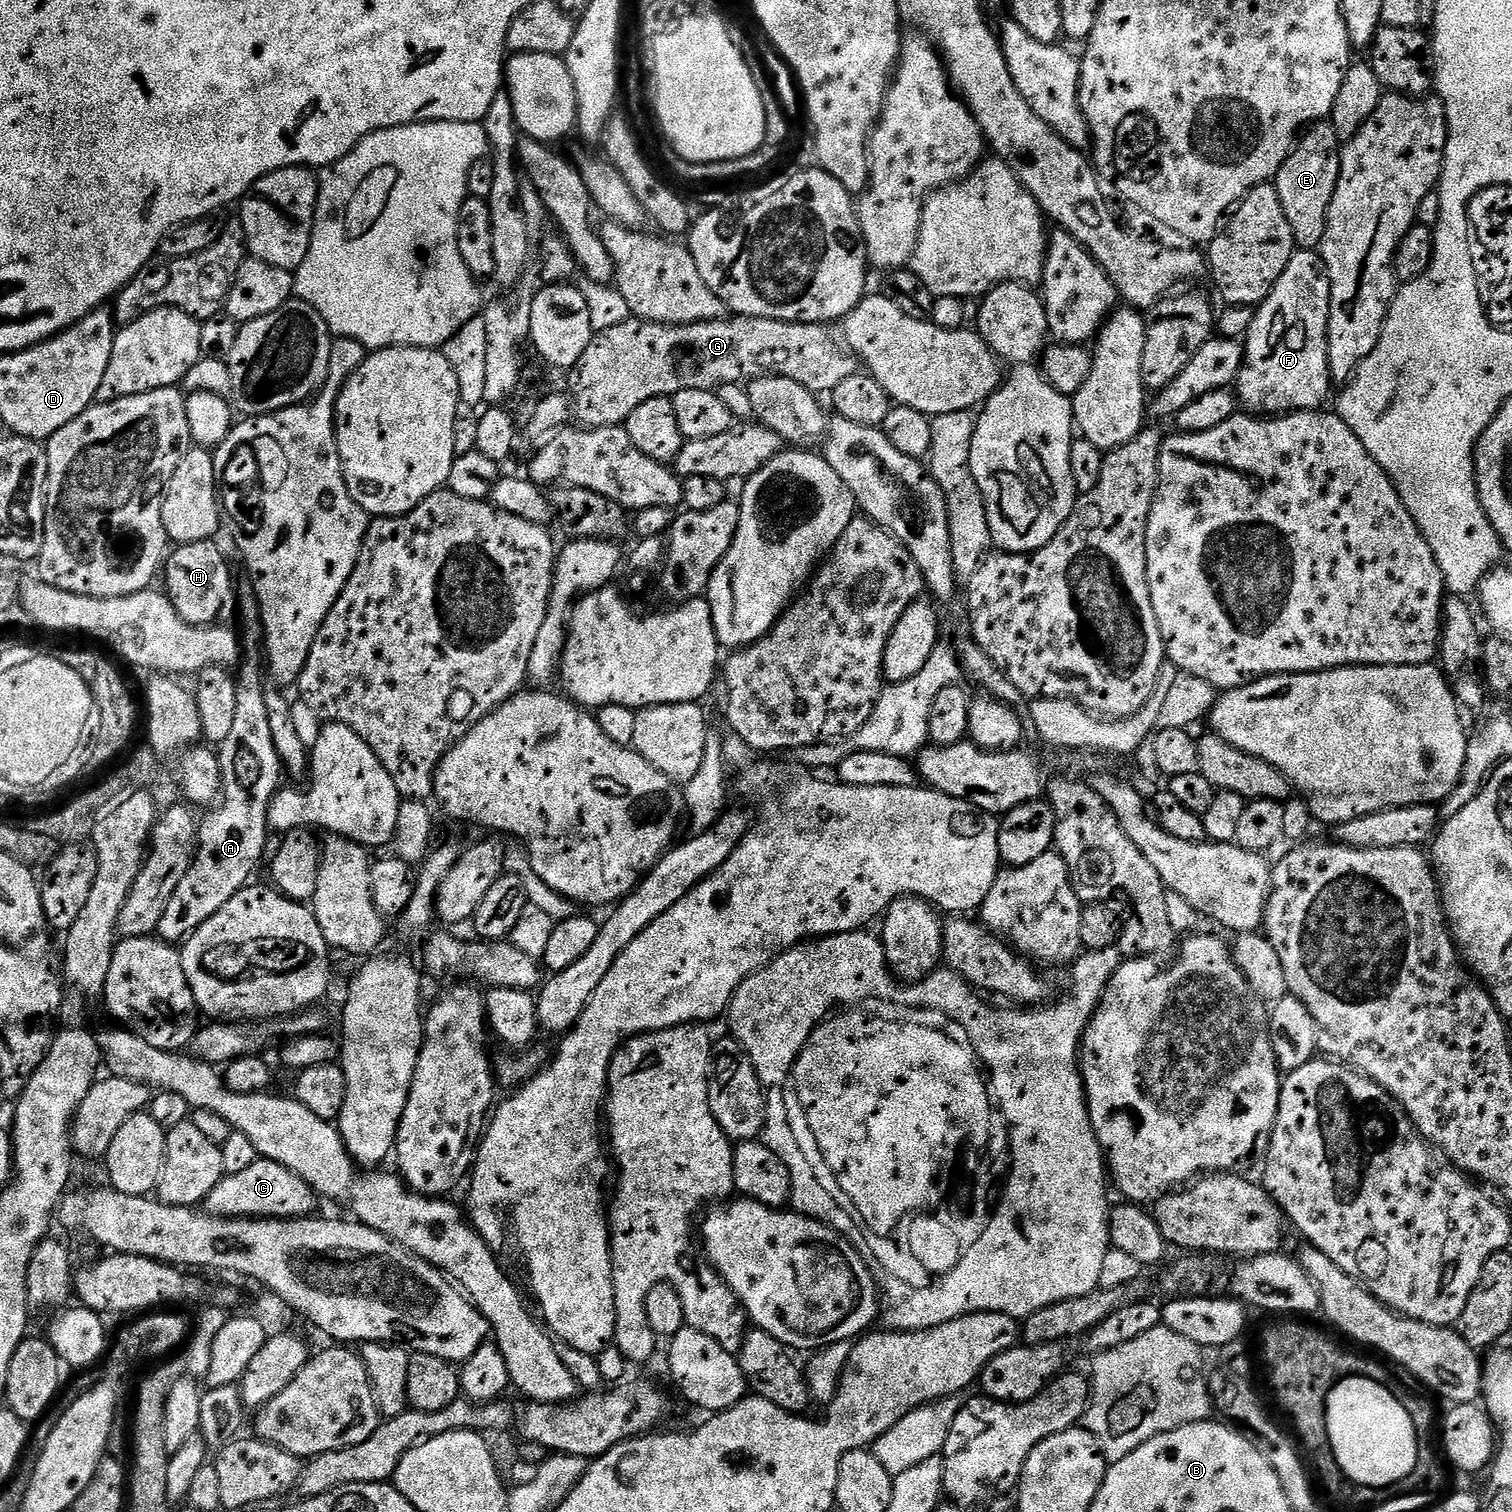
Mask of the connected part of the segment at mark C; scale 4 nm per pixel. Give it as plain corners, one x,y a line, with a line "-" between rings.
258,1158
254,1166
238,1174
224,1176
210,1190
206,1201
207,1211
214,1216
255,1218
257,1220
298,1220
313,1215
318,1193
294,1170
273,1160

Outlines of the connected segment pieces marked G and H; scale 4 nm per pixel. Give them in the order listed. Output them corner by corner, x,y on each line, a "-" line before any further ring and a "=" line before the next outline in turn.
729,315
722,320
711,320
710,322
698,322
697,324
655,324
649,320
637,320
631,318
622,322
620,325
612,326
610,329
604,329
596,332
592,337
590,346
586,346
586,351
582,353
582,358
578,358
578,362
572,369
568,380
568,384
572,387
570,391
570,403
572,406
572,416
577,425
589,428
614,428
623,425
629,418
630,414
634,414
634,410
638,410
638,406
642,406
642,402
646,402
650,398
658,398
666,396
671,398
674,394
678,394
678,390
713,390
719,389
721,384
738,384
755,380
758,376
765,374
769,376
781,376
782,378
790,378
794,382
798,382
798,386
806,386
806,390
817,394
830,394
834,390
834,386
839,386
845,378
850,378
850,374
854,374
858,370
858,361
851,352
845,350
834,337
828,333
829,329
822,324
795,324
789,320
775,320
774,318
758,318
757,316
738,316
=
211,539
173,547
162,569
162,581
164,580
162,588
174,610
178,610
178,614
187,624
199,628
207,628
220,621
228,622
238,608
238,587
236,588
235,582
232,581
232,568
228,565
223,550
216,543
215,539

